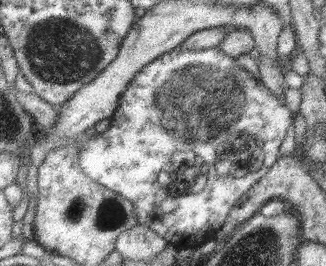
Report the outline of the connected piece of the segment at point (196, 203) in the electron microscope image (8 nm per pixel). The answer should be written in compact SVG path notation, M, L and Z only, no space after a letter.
M178 47L175 51L167 52L159 59L153 60L151 64L143 68L132 84L123 92L122 102L117 113L112 117L113 124L107 132L99 134L81 143L81 167L85 173L101 185L108 189L120 192L135 205L135 213L139 217L139 224L149 225L153 231L167 239L171 245L178 248L195 250L203 242L216 239L216 235L224 227L233 207L237 206L237 201L257 184L261 177L269 174L269 169L277 163L281 154L281 144L293 125L293 112L285 106L284 101L274 96L273 92L267 88L266 84L255 78L248 70L245 70L240 61L229 54L222 52L219 47L201 51L184 50Z

